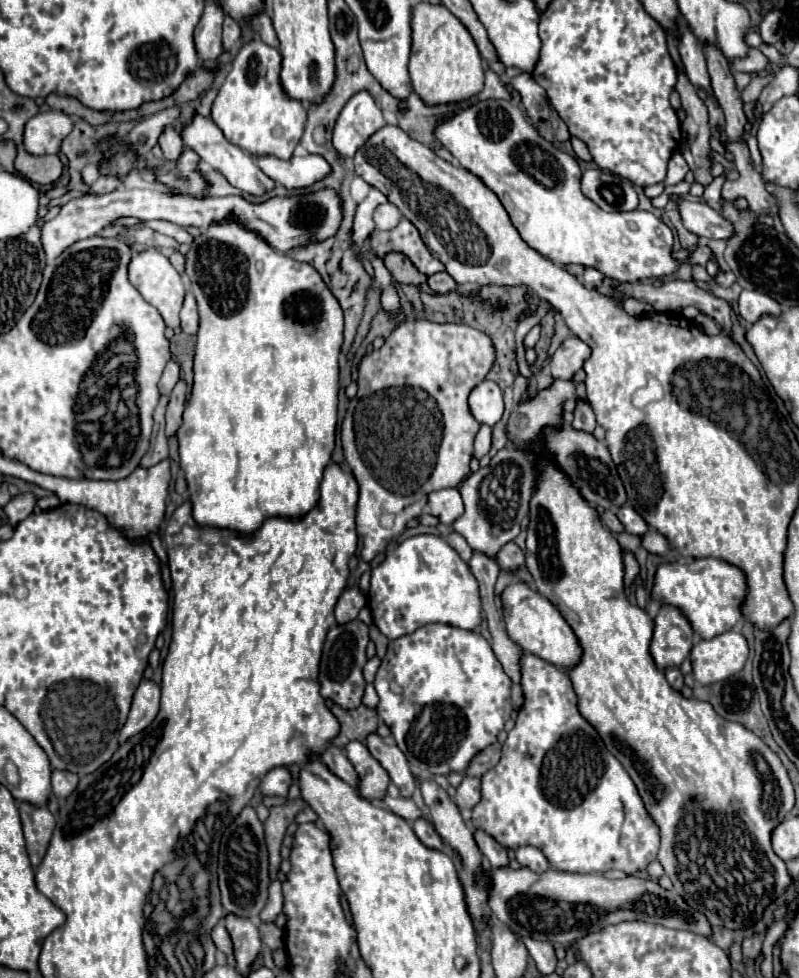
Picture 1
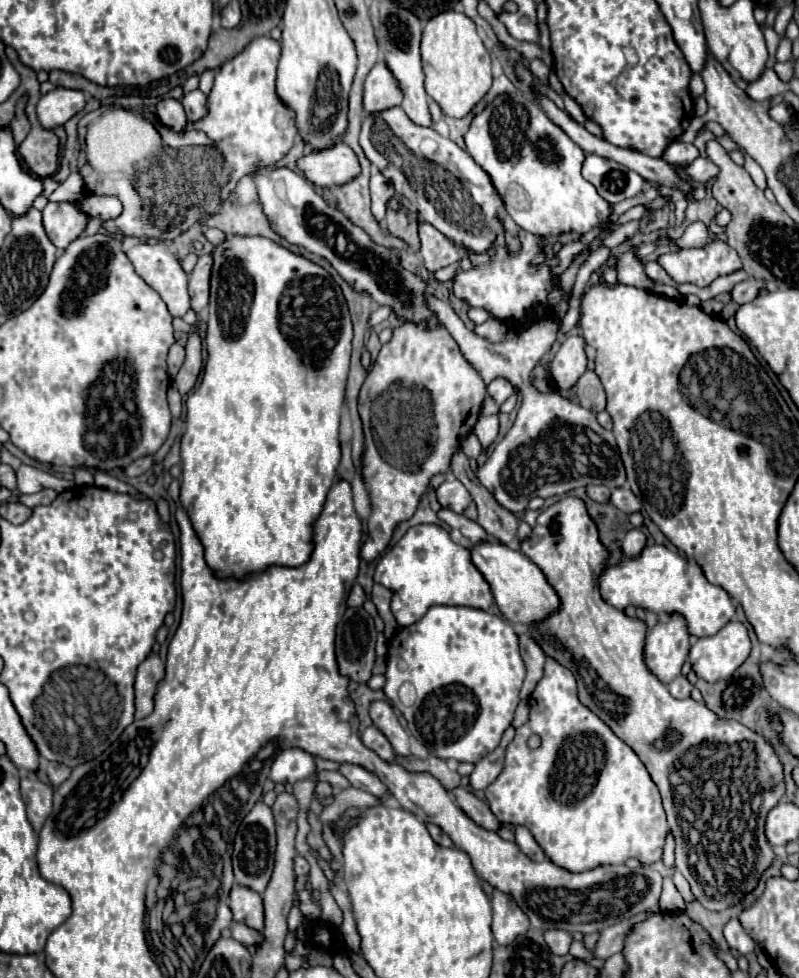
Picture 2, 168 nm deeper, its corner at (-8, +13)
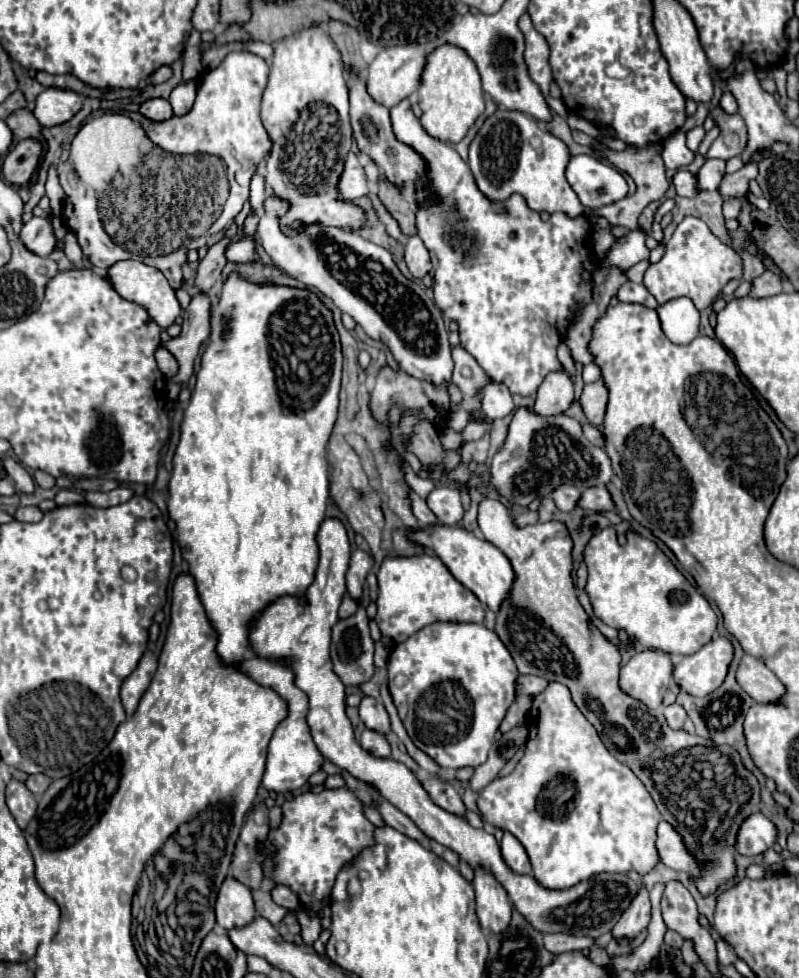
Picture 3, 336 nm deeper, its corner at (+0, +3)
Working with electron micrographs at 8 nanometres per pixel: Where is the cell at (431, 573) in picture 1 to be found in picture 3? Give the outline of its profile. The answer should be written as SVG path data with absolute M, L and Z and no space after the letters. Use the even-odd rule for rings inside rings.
M438 556L386 558L376 577L380 588L376 600L376 622L382 636L392 638L394 642L404 642L432 622L482 624L486 616L482 602L452 576Z

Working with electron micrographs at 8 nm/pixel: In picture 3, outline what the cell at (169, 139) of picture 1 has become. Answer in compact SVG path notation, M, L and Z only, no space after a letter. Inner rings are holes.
M150 98L146 100L142 106L140 106L140 114L150 118L150 120L156 120L156 122L162 122L162 120L168 120L172 118L172 106L168 100L164 98Z

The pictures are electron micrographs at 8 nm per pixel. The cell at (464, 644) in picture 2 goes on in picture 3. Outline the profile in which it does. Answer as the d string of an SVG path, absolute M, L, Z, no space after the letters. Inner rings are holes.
M436 622L394 646L388 662L388 686L398 714L412 738L442 768L480 766L488 758L496 730L514 702L518 670L500 638L482 624Z

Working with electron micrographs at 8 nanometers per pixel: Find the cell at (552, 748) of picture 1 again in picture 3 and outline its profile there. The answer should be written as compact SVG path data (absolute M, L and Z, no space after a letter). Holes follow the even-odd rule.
M552 682L542 694L534 696L534 702L532 702L532 708L530 708L530 714L528 714L528 742L526 742L526 750L524 750L524 756L520 758L520 762L516 764L516 768L500 778L500 780L492 780L482 792L480 792L480 798L478 798L478 808L480 808L480 814L482 818L486 818L486 822L502 828L502 830L510 830L520 842L522 846L526 848L528 852L528 858L532 862L532 870L534 870L534 878L536 882L540 882L540 886L548 888L548 890L564 890L564 888L572 888L574 884L582 882L582 880L588 880L590 876L594 874L600 874L600 872L630 872L630 870L636 870L638 874L648 874L656 864L658 864L658 852L656 852L656 826L660 822L660 812L652 800L652 796L648 794L648 790L644 788L644 784L634 776L634 772L620 764L608 750L606 746L602 744L598 732L594 730L594 726L584 718L584 714L574 706L572 698L570 698L570 690L564 686L564 684L558 684L558 682Z

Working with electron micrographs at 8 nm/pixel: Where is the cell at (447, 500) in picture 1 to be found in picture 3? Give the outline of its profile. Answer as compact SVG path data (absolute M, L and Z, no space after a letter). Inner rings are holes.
M450 486L434 488L426 498L428 508L436 514L442 524L458 524L464 516L464 508L460 502L460 492Z

